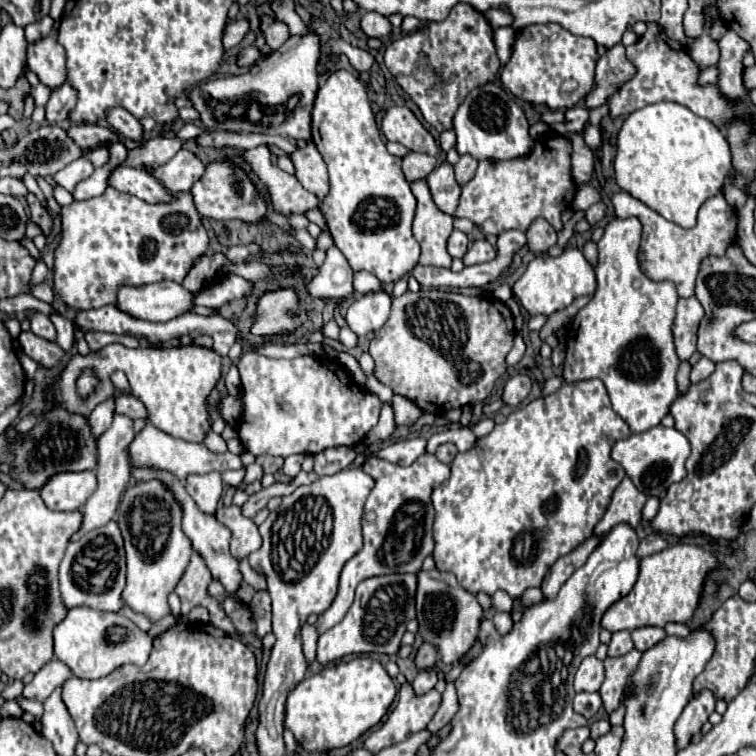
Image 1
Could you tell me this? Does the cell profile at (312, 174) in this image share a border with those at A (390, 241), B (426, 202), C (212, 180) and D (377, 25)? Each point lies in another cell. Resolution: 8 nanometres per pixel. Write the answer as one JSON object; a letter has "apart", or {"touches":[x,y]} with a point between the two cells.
{"A":{"touches":[326,168]},"B":"apart","C":"apart","D":"apart"}

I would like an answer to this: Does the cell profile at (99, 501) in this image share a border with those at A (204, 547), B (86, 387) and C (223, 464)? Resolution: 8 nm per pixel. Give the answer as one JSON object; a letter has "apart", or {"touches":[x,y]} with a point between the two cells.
{"A":{"touches":[130,472]},"B":"apart","C":{"touches":[128,451]}}

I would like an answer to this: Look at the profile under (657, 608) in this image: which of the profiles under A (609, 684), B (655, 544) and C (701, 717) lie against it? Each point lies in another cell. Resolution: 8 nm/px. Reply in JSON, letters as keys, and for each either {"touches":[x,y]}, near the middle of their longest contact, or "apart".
{"A":"apart","B":{"touches":[654,553]},"C":"apart"}

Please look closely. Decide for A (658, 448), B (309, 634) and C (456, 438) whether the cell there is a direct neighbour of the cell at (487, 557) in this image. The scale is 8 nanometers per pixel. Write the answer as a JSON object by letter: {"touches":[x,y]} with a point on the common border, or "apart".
{"A":{"touches":[623,468]},"B":{"touches":[434,509]},"C":{"touches":[469,448]}}

